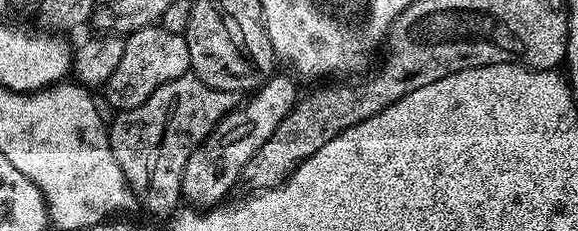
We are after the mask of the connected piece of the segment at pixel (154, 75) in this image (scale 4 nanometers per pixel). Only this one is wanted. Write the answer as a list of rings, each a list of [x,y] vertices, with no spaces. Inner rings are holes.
[[[161,25],[142,28],[132,32],[124,45],[124,57],[120,57],[120,65],[116,73],[104,85],[106,99],[118,111],[140,105],[160,89],[168,81],[187,74],[190,71],[190,58],[185,34],[177,35],[169,32]]]

